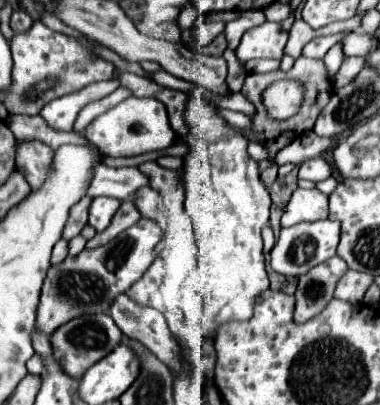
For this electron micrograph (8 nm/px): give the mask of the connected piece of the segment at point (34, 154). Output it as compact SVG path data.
M18 142L18 156L16 156L16 170L26 178L32 190L40 190L48 178L52 168L54 152L46 144L20 144Z

